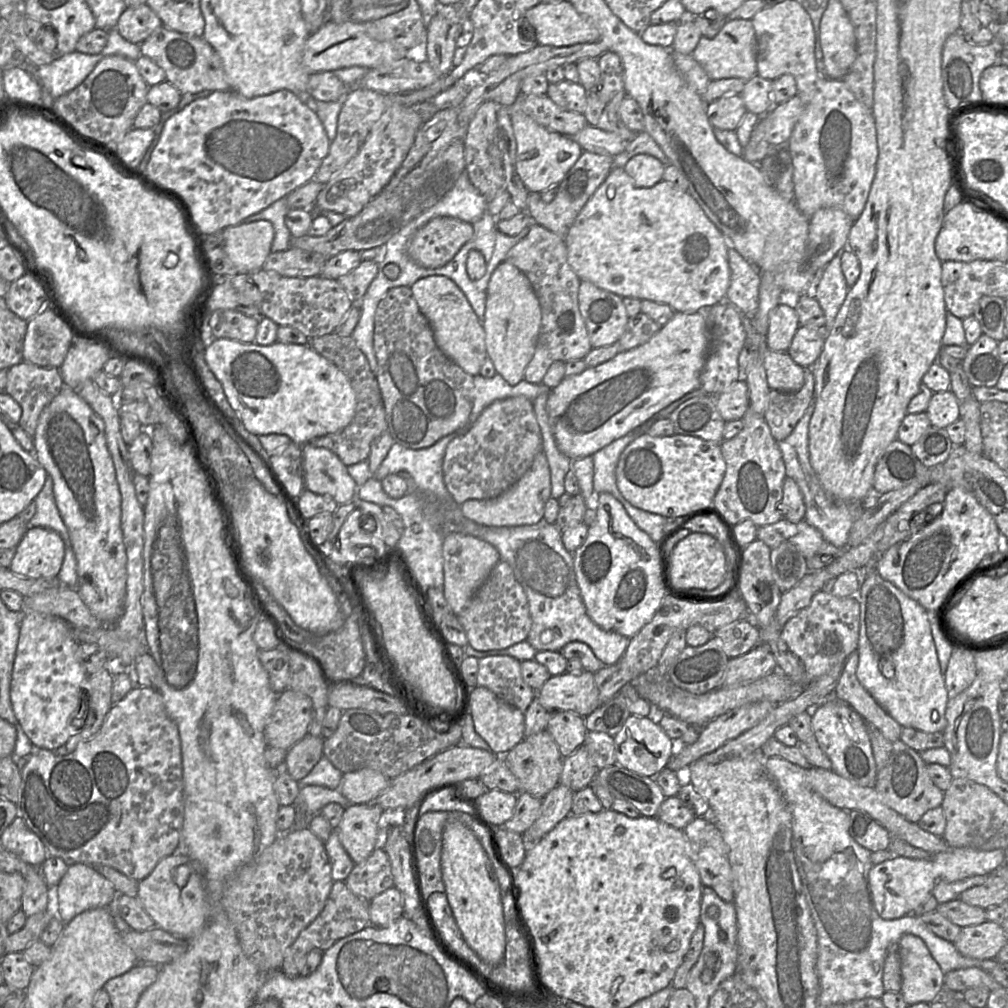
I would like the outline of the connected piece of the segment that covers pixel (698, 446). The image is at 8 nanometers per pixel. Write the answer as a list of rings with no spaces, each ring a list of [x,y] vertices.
[[[640,432],[621,453],[616,484],[623,497],[636,508],[666,518],[684,517],[696,509],[713,506],[725,471],[720,444],[682,434],[653,437]]]

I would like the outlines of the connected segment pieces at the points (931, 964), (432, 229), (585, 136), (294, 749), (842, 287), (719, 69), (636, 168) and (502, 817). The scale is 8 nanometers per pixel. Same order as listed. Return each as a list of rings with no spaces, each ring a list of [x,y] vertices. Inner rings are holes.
[[[904,934],[898,951],[902,975],[900,993],[908,1006],[938,999],[944,989],[944,973],[924,941],[913,934]]]
[[[436,217],[414,233],[407,252],[421,267],[440,268],[452,260],[473,235],[470,223],[453,217]]]
[[[587,125],[571,138],[581,146],[583,151],[610,156],[616,156],[624,151],[630,142],[612,132],[606,132],[591,125]]]
[[[310,734],[293,745],[286,754],[285,763],[290,776],[300,781],[323,757],[324,739]]]
[[[844,249],[840,250],[825,266],[818,276],[811,292],[824,312],[827,334],[849,291],[849,286],[847,285],[841,268],[843,252]]]
[[[728,20],[713,38],[702,36],[691,55],[710,80],[741,78],[747,81],[751,79],[757,74],[756,36],[751,20]]]
[[[638,154],[623,167],[639,188],[651,188],[663,180],[665,165],[657,158]]]
[[[491,789],[477,799],[473,798],[472,802],[481,819],[501,827],[514,814],[517,794]]]

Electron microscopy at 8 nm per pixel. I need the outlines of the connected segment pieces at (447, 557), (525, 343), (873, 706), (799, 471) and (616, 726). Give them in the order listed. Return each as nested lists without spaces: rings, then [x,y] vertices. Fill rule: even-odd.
[[[450,533],[446,535],[443,540],[442,554],[443,593],[452,613],[457,616],[485,582],[491,570],[501,558],[497,549],[490,543],[463,533]]]
[[[500,263],[488,283],[483,329],[487,355],[496,373],[510,385],[524,379],[524,371],[536,349],[540,325],[541,308],[529,279],[511,263]]]
[[[852,652],[844,663],[834,690],[837,700],[846,702],[865,722],[879,730],[891,743],[900,739],[902,726],[865,690],[856,676],[858,652]]]
[[[814,395],[805,414],[793,432],[785,440],[778,442],[778,446],[786,466],[786,477],[790,477],[796,481],[803,495],[806,506],[804,520],[815,527],[822,534],[826,542],[833,544],[837,548],[846,549],[850,529],[857,517],[864,510],[865,502],[844,502],[832,499],[820,484],[811,465],[809,455],[809,424],[815,410],[815,405],[816,399]]]
[[[618,693],[584,717],[587,731],[605,732],[614,737],[631,715],[625,699]]]

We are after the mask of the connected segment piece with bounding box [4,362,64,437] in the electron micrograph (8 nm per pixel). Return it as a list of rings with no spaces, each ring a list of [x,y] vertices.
[[[21,362],[7,370],[4,393],[10,395],[22,409],[19,426],[30,436],[36,432],[38,419],[43,409],[61,392],[64,382],[56,367],[41,367],[29,362]]]

